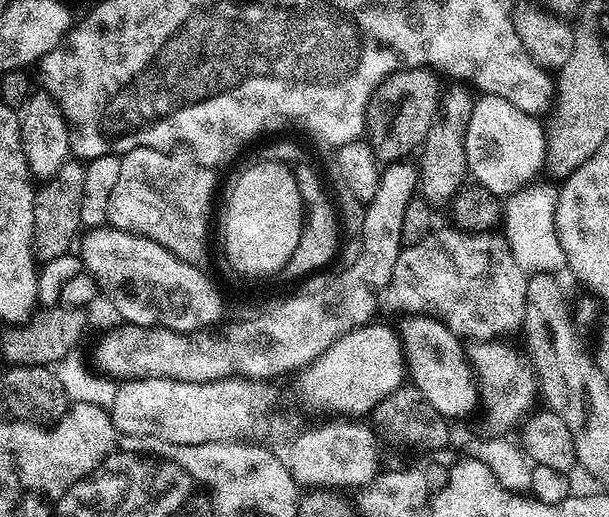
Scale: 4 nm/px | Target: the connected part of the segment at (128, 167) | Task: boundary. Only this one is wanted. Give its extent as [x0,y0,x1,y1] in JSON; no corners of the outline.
[107,147,213,265]

